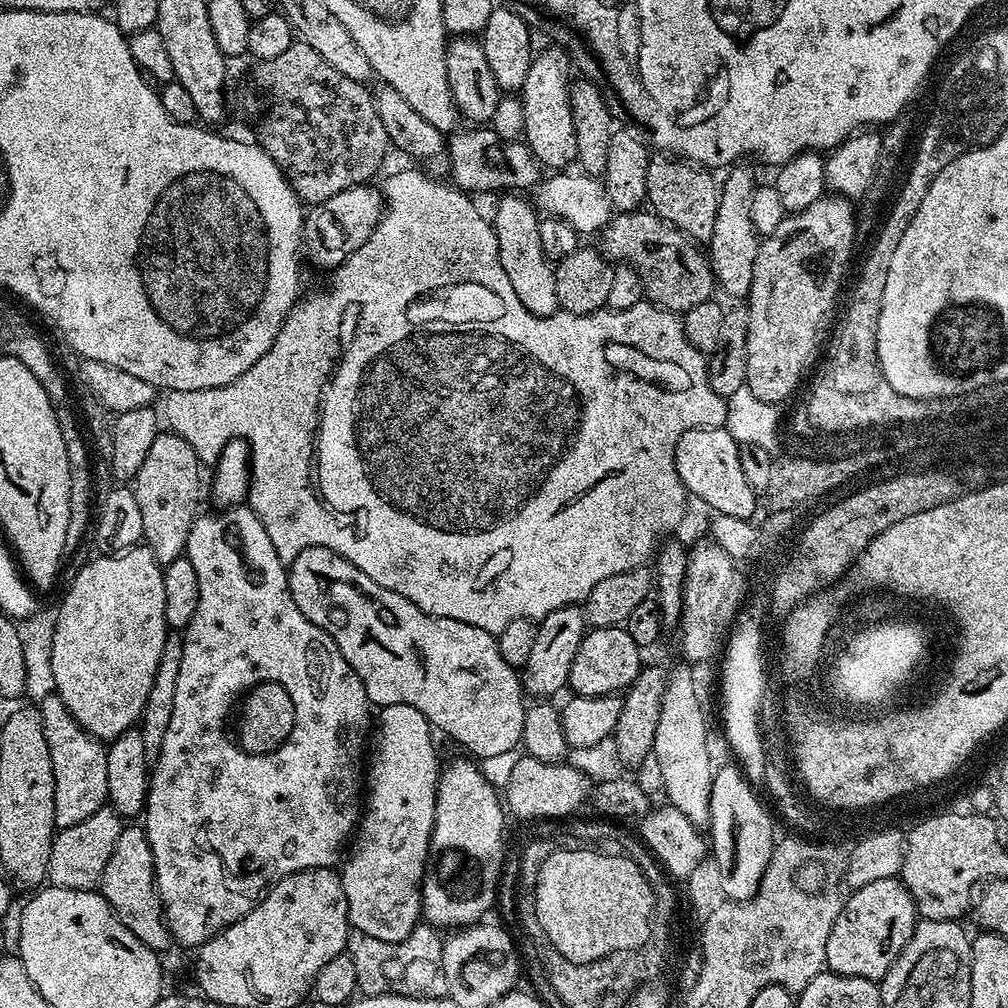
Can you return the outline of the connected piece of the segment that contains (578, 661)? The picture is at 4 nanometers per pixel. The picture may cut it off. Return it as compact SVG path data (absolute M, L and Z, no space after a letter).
M627 627L593 628L585 631L570 666L567 687L578 696L610 696L631 688L642 667L642 649L630 638Z

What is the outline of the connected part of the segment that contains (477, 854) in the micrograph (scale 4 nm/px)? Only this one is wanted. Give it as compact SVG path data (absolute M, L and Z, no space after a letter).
M463 759L453 764L445 763L440 781L436 783L430 849L434 863L427 869L420 886L423 919L437 930L459 930L481 923L496 900L496 883L500 880L500 867L504 864L506 812L501 797L481 772L481 765L471 759Z

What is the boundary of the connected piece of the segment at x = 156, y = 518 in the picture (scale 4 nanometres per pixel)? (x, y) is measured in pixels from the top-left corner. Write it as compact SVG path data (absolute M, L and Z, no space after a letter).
M164 430L154 438L154 446L150 446L142 470L138 470L131 485L142 514L143 543L162 566L185 555L192 523L198 515L196 507L200 504L200 471L202 465L190 442L177 432Z

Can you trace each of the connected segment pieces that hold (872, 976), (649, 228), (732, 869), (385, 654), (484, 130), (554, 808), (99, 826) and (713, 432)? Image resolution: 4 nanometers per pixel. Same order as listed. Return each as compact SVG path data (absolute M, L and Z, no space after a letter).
M894 876L878 878L870 886L855 889L845 899L830 938L826 938L827 971L877 982L883 980L886 970L890 970L906 942L910 942L917 923L916 903L903 880Z
M651 210L621 211L613 215L608 224L598 233L599 251L609 261L633 268L641 279L644 295L653 304L668 312L683 314L698 302L713 299L717 287L716 277L712 274L712 261L686 233L672 224L661 220Z
M732 764L716 768L706 828L710 833L710 856L717 864L723 895L730 900L749 900L759 890L772 857L774 816L769 805L761 799L757 789L744 775L744 769Z
M310 546L306 550L302 550L302 554L298 554L298 558L294 558L292 563L287 565L286 571L288 589L298 606L298 610L302 610L310 622L319 624L323 632L328 632L332 636L332 641L338 646L342 658L346 658L346 662L354 670L354 674L358 674L358 678L368 695L369 705L380 708L395 704L414 706L414 710L421 712L437 733L445 732L450 739L457 740L469 752L465 752L469 757L479 758L481 761L493 757L494 754L515 749L521 743L526 693L517 669L509 666L506 658L502 658L502 654L498 654L498 642L493 633L478 630L478 626L470 626L470 622L458 622L454 618L432 616L428 612L422 611L418 606L414 606L414 602L410 602L410 598L402 598L402 594L398 594L394 590L386 590L386 586L378 586L378 582L374 582L374 578L370 578L370 574L362 574L362 570L358 570L358 566L354 566L346 558L342 558L332 548L326 546Z
M480 126L476 132L460 132L456 130L446 140L446 161L452 171L451 183L460 191L469 194L492 192L495 188L500 190L524 190L520 188L535 189L542 179L542 166L536 161L524 146L516 146L512 156L516 160L508 161L508 152L505 145L498 138L498 134L491 127Z
M527 754L521 755L520 761L515 763L511 771L510 780L502 787L502 800L507 811L512 812L520 820L548 820L551 816L568 816L580 803L589 799L594 787L593 781L580 770L572 769L565 762L550 764L539 761Z
M111 806L94 810L90 818L82 818L78 826L61 828L52 837L47 883L54 888L69 888L83 892L95 889L106 870L106 862L114 852L114 842L122 827L122 817Z
M724 426L686 430L686 434L678 438L674 466L678 470L678 478L684 483L685 493L689 497L697 496L706 507L712 508L713 513L730 514L746 521L751 521L757 515L757 489L746 482L746 474L742 474L740 444Z

